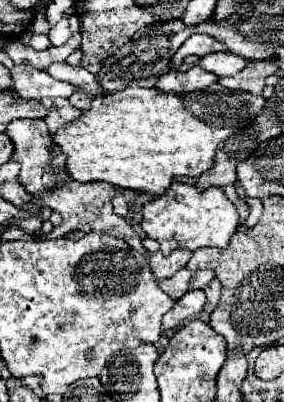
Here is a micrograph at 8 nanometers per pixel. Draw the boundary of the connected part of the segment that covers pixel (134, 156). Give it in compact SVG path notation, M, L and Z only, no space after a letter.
M126 88L114 94L94 96L92 108L82 112L74 122L52 132L52 142L66 154L66 172L78 182L110 182L128 190L164 194L174 176L194 176L210 170L218 144L252 122L266 104L264 96L250 92L230 92L224 88L208 88L188 94L166 94L158 88Z

